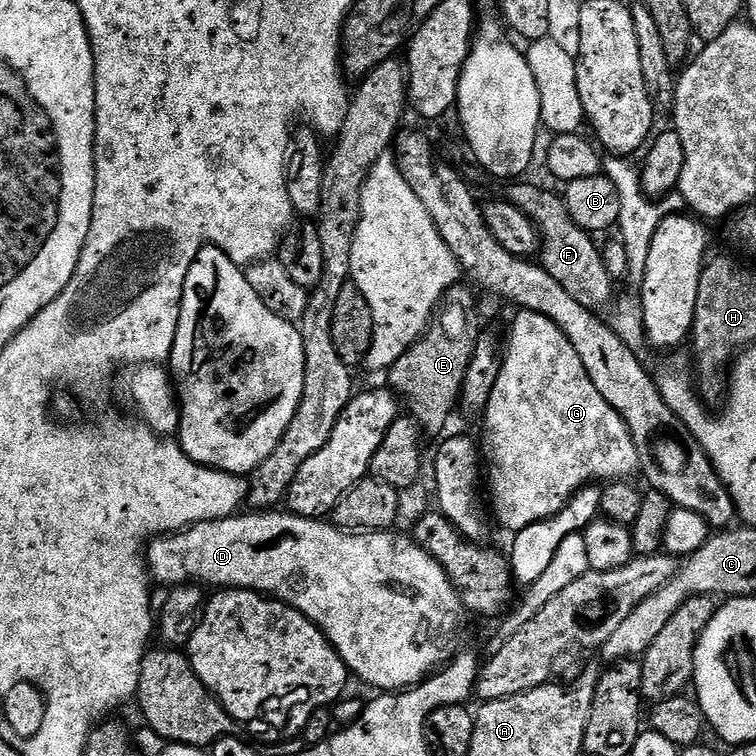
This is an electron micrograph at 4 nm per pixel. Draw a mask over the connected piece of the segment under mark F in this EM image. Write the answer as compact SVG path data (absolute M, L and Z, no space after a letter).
M512 182L507 185L508 192L506 198L526 218L530 218L540 229L540 239L542 247L538 253L539 263L550 274L550 278L556 279L570 294L570 298L575 298L577 302L582 302L582 306L593 310L607 309L613 303L612 287L614 281L610 274L606 272L606 263L603 261L601 245L596 245L593 233L582 230L570 218L570 210L566 210L563 195L547 192L544 188L539 188L536 184L520 184L524 182Z

